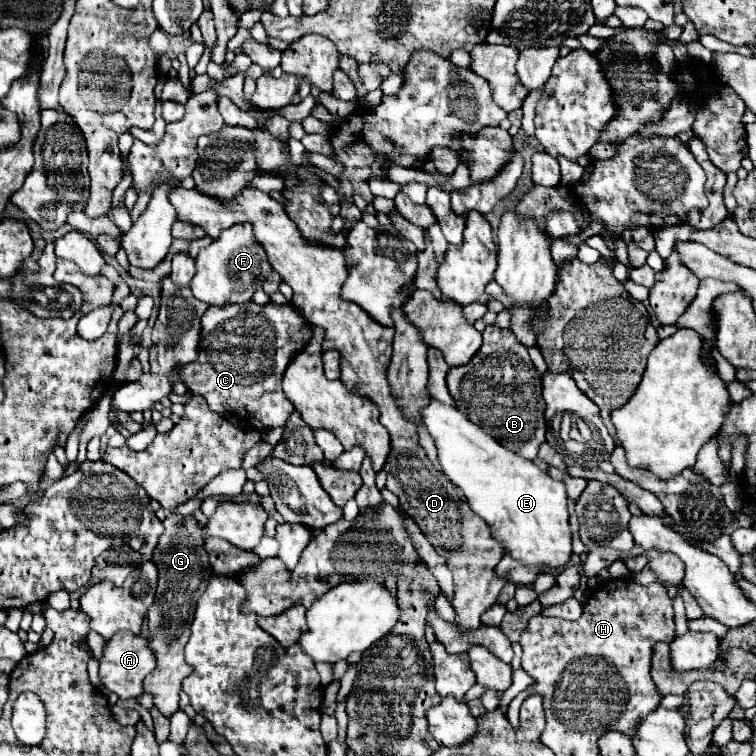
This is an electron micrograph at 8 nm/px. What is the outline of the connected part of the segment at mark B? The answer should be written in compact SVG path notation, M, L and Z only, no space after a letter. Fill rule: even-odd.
M495 324L487 326L481 352L477 352L469 364L451 368L447 372L447 386L457 410L501 442L501 446L527 460L537 456L537 448L545 442L545 400L541 394L541 376L537 378L527 348L515 340L513 332L501 330Z

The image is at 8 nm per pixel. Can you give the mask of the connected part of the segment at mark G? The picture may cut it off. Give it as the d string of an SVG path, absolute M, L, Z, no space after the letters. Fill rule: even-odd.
M169 514L163 522L165 534L159 540L159 546L153 554L153 562L159 570L157 598L155 604L147 610L149 624L149 648L157 654L155 670L145 678L145 692L153 696L153 706L167 718L171 718L179 710L179 690L183 678L191 674L191 666L183 658L183 648L189 640L189 626L193 620L193 612L197 606L197 598L205 592L211 580L211 566L207 560L207 552L203 550L203 534L205 530L197 526L193 514Z

